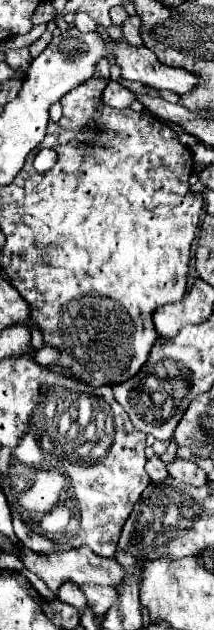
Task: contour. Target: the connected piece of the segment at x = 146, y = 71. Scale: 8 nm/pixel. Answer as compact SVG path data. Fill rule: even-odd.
M112 41L110 49L124 79L140 81L158 91L168 89L178 95L196 85L196 77L192 77L192 73L176 67L164 67L146 47L134 47L126 41Z

